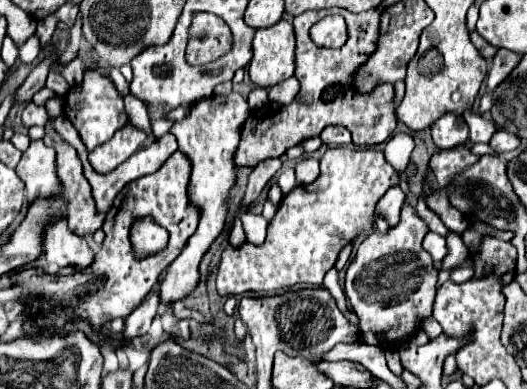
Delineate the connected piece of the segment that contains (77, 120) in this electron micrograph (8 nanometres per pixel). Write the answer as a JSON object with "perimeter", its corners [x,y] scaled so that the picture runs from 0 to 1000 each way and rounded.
{"perimeter":[[[161,175],[157,211],[146,221],[135,221],[127,231],[120,293],[146,329],[165,391],[173,391],[180,375],[203,365],[226,329],[233,329],[245,314],[241,288],[233,278],[233,247],[222,237],[211,201],[188,190],[184,180],[169,180],[169,175]]]}

